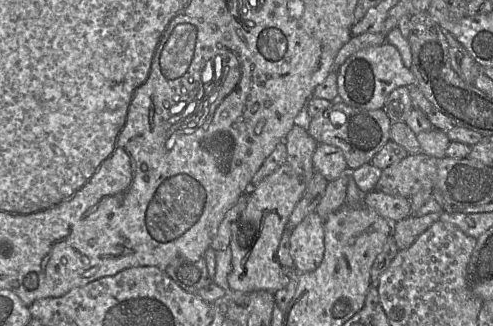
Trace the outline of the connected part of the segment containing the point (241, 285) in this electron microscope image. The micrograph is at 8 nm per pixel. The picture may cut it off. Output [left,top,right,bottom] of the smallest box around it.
[228,163,306,293]

